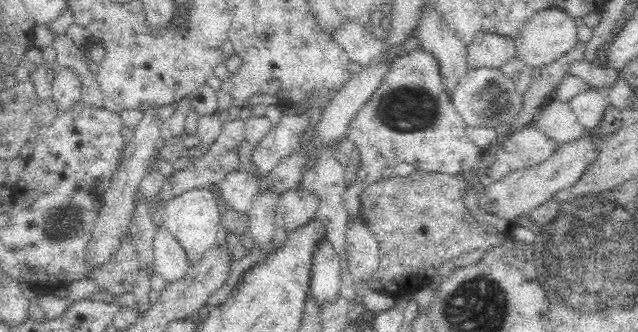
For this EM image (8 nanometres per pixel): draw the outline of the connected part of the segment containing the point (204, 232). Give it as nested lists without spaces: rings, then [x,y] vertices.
[[[207,188],[194,189],[169,200],[164,213],[157,219],[162,222],[184,248],[190,265],[199,263],[203,256],[216,246],[220,229],[220,211],[213,194]]]

